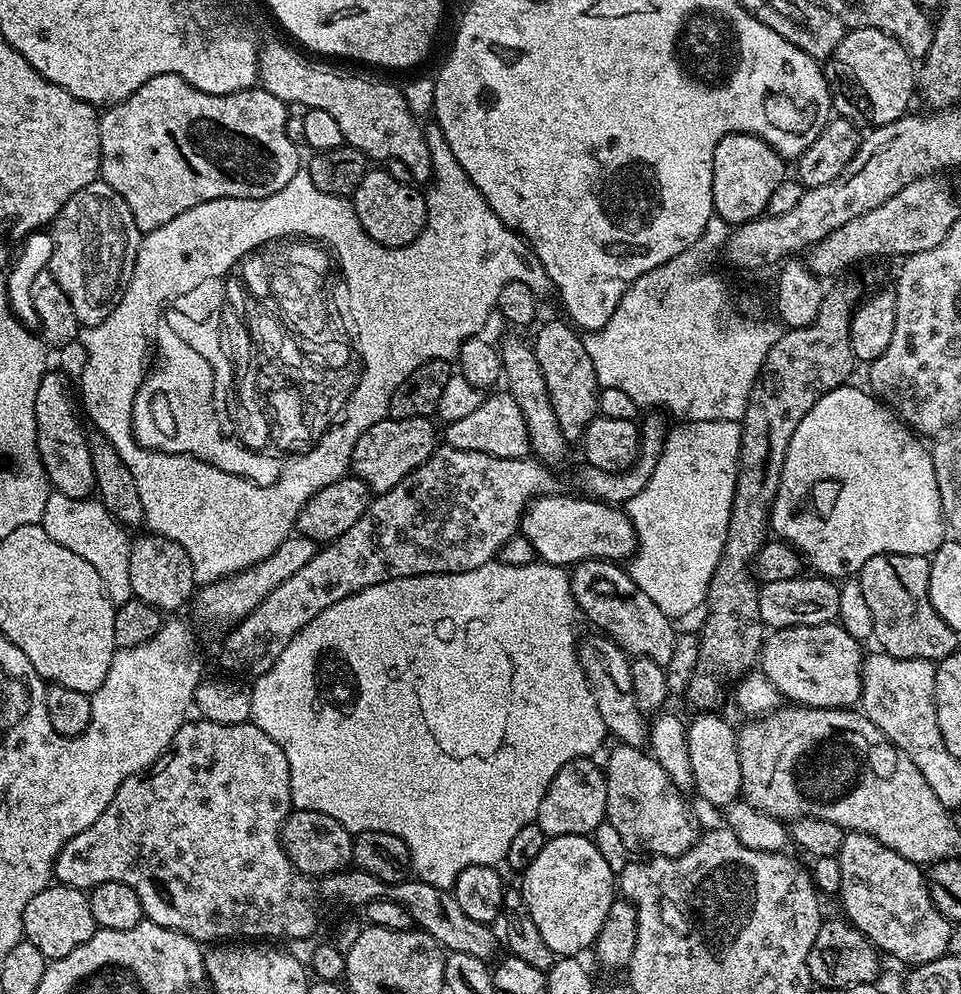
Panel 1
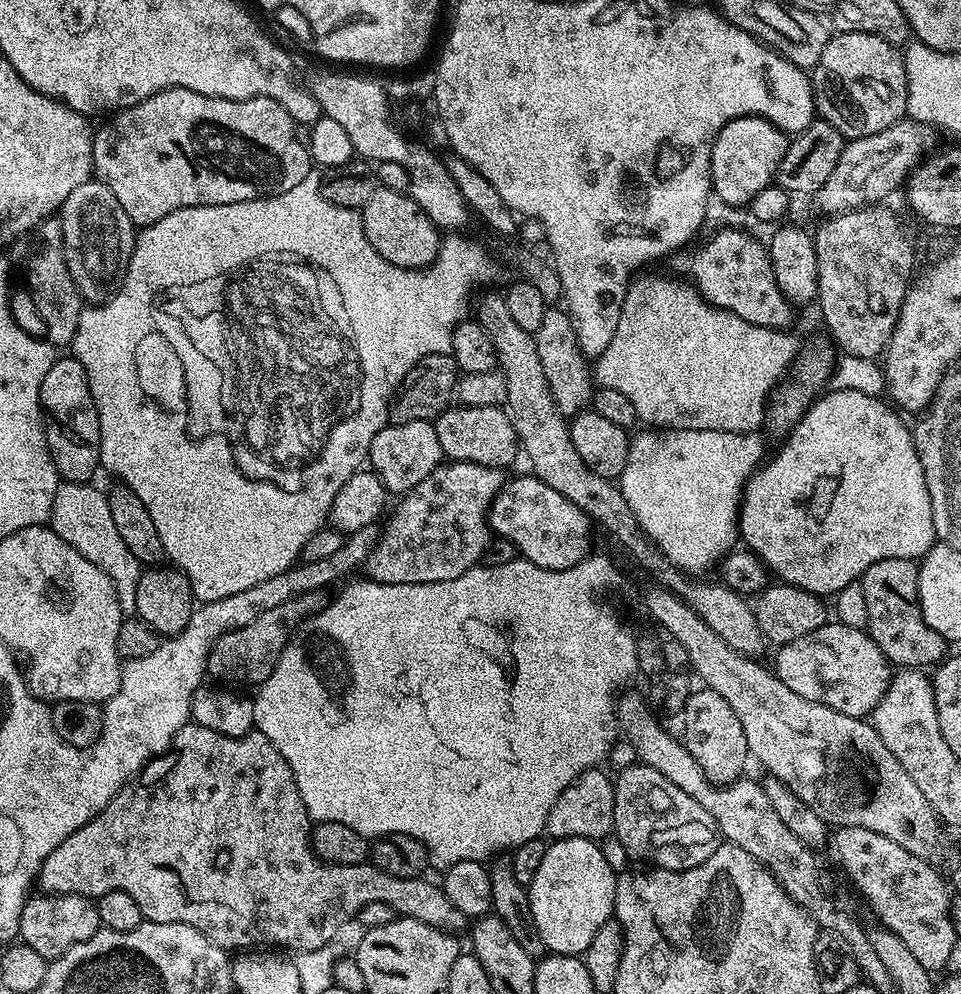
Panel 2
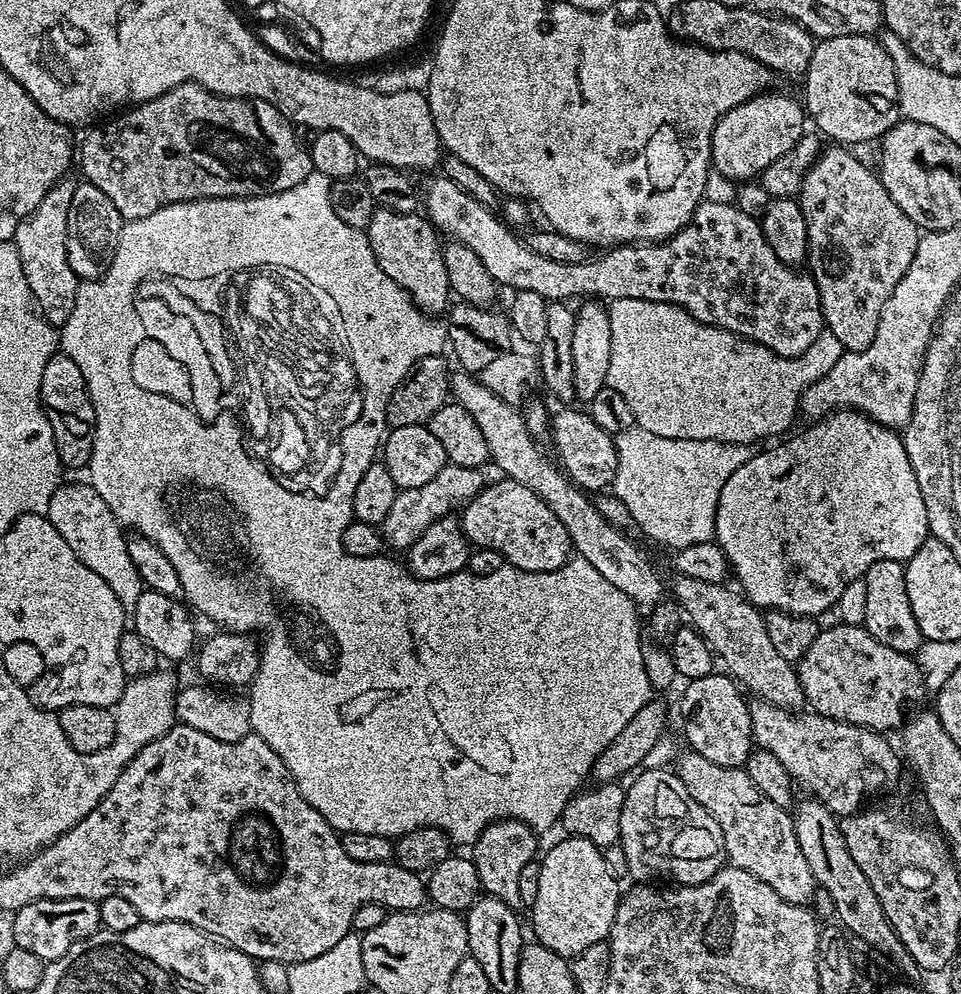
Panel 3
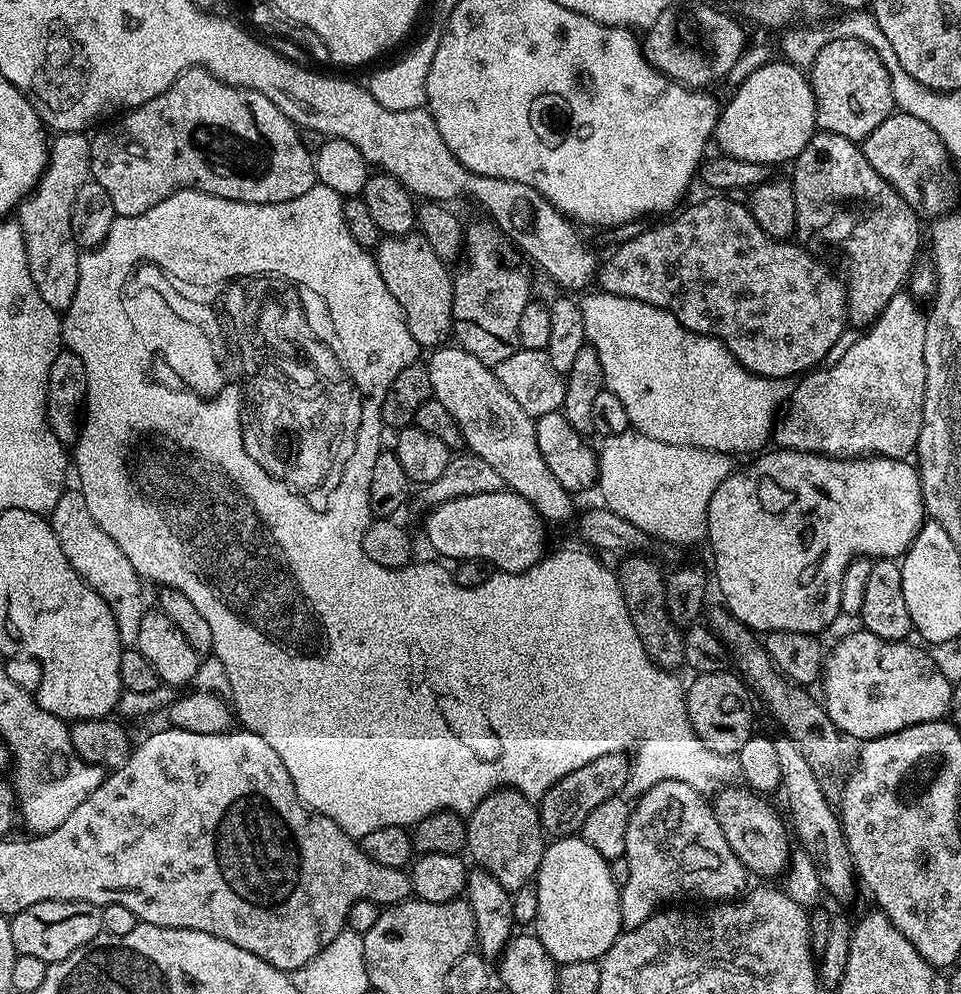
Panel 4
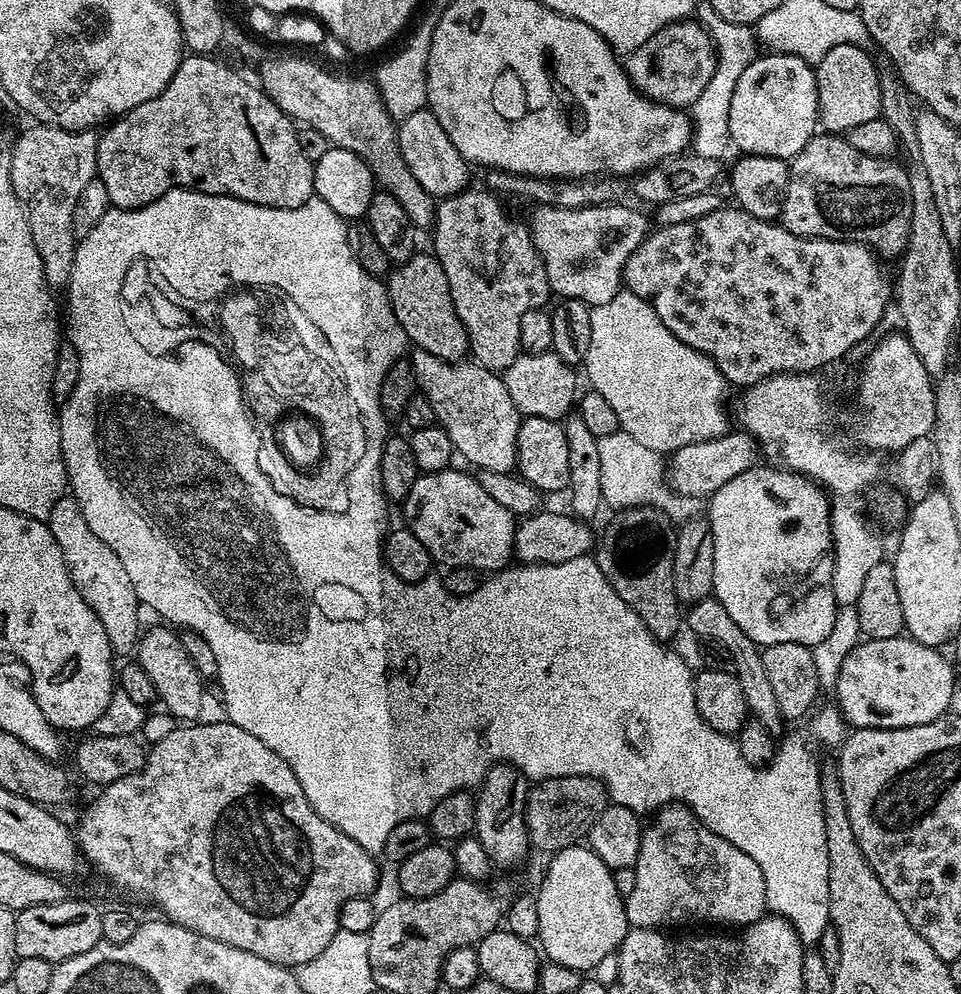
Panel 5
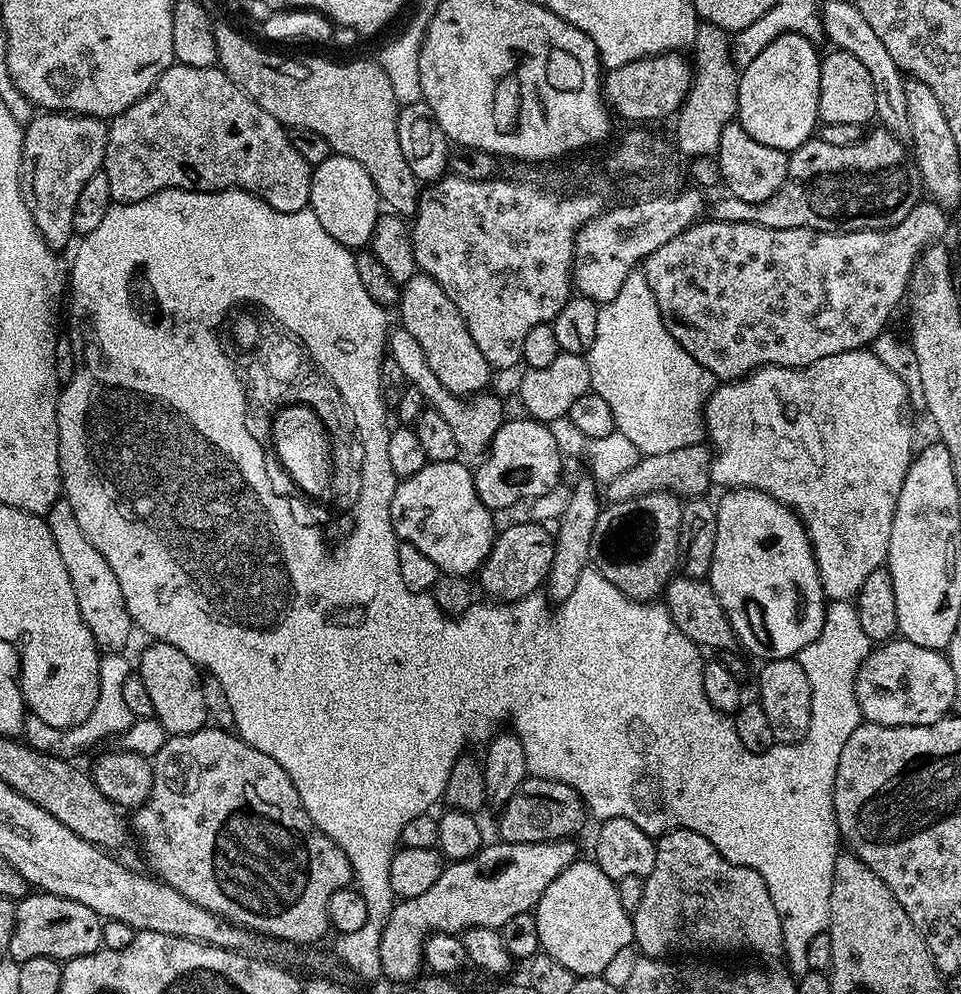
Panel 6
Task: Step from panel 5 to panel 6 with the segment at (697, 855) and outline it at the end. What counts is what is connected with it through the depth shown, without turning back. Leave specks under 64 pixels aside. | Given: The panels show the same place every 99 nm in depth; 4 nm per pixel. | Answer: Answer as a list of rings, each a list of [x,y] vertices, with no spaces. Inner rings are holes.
[[[675,828],[673,832],[666,832],[656,840],[654,870],[650,870],[650,874],[644,877],[642,902],[638,902],[638,910],[634,910],[630,915],[632,918],[632,938],[635,947],[640,947],[644,951],[641,953],[648,958],[668,958],[673,955],[671,952],[757,952],[760,956],[777,955],[779,957],[784,947],[782,922],[778,918],[778,910],[774,910],[774,902],[770,898],[770,890],[766,886],[762,874],[722,858],[722,854],[718,854],[716,847],[702,834],[698,834],[694,830],[686,830],[685,828]]]

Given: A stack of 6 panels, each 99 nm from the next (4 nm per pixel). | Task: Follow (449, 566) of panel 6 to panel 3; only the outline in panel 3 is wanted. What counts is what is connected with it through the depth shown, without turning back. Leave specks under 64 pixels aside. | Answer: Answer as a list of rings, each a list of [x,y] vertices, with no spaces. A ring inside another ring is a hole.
[[[500,478],[497,484],[489,483],[470,503],[462,509],[462,527],[469,545],[476,548],[493,548],[503,554],[505,561],[511,567],[527,572],[553,572],[570,559],[574,549],[570,538],[566,534],[566,526],[558,522],[554,510],[530,490],[530,486],[522,486],[522,482],[514,482],[507,478]]]

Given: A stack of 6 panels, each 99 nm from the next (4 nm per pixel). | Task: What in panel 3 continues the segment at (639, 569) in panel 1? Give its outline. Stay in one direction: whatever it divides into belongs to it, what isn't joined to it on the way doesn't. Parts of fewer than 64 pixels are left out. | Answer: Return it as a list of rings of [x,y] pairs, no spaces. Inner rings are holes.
[[[638,427],[622,430],[622,434],[618,434],[614,439],[618,450],[618,470],[610,485],[611,491],[614,492],[617,488],[636,488],[636,504],[640,504],[640,508],[636,508],[635,516],[648,516],[648,520],[644,520],[644,524],[648,524],[648,530],[643,535],[649,541],[657,540],[658,543],[665,544],[668,550],[694,546],[694,542],[713,539],[718,494],[722,494],[726,478],[730,478],[730,474],[734,474],[734,470],[738,470],[742,462],[754,455],[751,444],[694,438],[662,438],[658,434],[650,434],[650,430]]]

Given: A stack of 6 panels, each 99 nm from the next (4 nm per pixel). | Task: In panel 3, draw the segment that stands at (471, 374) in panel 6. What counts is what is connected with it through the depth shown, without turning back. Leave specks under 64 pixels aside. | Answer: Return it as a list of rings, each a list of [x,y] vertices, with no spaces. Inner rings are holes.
[[[377,207],[366,229],[368,245],[370,246],[370,250],[374,250],[374,258],[378,262],[378,266],[382,266],[384,273],[390,278],[394,278],[394,282],[398,282],[398,286],[404,288],[409,298],[419,306],[421,312],[436,314],[432,312],[441,311],[440,313],[443,313],[450,304],[450,299],[448,300],[450,289],[448,287],[448,279],[446,278],[442,240],[436,229],[432,227],[431,220],[425,218],[423,215],[420,215],[421,217],[418,215],[420,214],[417,214],[415,211],[400,213],[387,207]]]

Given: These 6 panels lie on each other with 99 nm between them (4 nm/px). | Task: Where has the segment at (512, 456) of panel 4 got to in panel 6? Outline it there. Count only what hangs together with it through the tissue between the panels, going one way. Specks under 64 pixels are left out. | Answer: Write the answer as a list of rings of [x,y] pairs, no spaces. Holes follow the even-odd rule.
[[[402,326],[389,331],[388,354],[401,367],[405,381],[411,387],[416,388],[422,394],[425,403],[449,423],[450,430],[453,431],[455,441],[458,442],[461,451],[466,454],[468,452],[481,455],[492,443],[494,434],[503,424],[503,401],[490,395],[490,392],[479,393],[471,397],[471,400],[463,400],[454,395],[442,385],[442,382],[438,381],[438,376],[429,368],[425,352],[418,344],[418,340]]]

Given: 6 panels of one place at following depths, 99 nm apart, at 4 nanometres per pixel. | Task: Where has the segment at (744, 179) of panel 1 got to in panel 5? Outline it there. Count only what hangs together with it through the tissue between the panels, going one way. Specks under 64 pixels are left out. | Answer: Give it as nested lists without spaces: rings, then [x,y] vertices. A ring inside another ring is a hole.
[[[773,52],[771,54],[757,55],[753,63],[742,73],[742,78],[738,79],[738,84],[734,89],[734,96],[730,105],[730,122],[729,122],[729,138],[731,143],[745,156],[769,156],[770,158],[778,158],[779,160],[791,161],[793,156],[799,154],[802,146],[806,146],[806,142],[810,142],[812,136],[818,132],[818,90],[816,89],[816,73],[813,65],[806,63],[802,58],[791,56],[790,53]]]

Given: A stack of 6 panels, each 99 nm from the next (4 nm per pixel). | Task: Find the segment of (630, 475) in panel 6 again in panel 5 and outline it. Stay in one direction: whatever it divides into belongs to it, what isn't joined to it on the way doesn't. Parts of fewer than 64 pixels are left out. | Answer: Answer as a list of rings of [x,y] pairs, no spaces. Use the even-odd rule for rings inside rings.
[[[732,430],[727,436],[710,438],[706,442],[694,442],[694,446],[682,446],[671,453],[666,470],[669,487],[681,496],[692,496],[696,499],[711,497],[726,482],[757,465],[757,449],[740,448],[744,439],[746,436],[743,431]]]

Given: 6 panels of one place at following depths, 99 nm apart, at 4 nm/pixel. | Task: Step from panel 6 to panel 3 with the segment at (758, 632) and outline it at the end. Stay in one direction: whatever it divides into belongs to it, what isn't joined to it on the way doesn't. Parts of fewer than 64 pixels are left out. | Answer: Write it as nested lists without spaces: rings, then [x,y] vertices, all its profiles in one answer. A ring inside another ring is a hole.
[[[851,410],[830,412],[807,426],[809,428],[805,432],[800,432],[797,436],[789,435],[768,446],[773,448],[768,448],[765,452],[757,451],[746,462],[742,462],[738,470],[730,474],[730,478],[726,478],[722,486],[722,494],[718,494],[714,539],[726,554],[731,575],[734,580],[736,576],[737,582],[740,583],[738,588],[745,600],[761,610],[771,610],[801,618],[820,618],[823,612],[831,613],[835,609],[838,598],[842,598],[842,590],[846,590],[850,582],[861,579],[866,574],[866,570],[874,566],[874,562],[879,560],[906,562],[921,548],[925,540],[929,539],[930,533],[926,502],[922,502],[922,490],[918,486],[918,478],[914,478],[914,466],[910,466],[910,458],[906,454],[906,446],[899,431],[882,426],[876,420]]]

